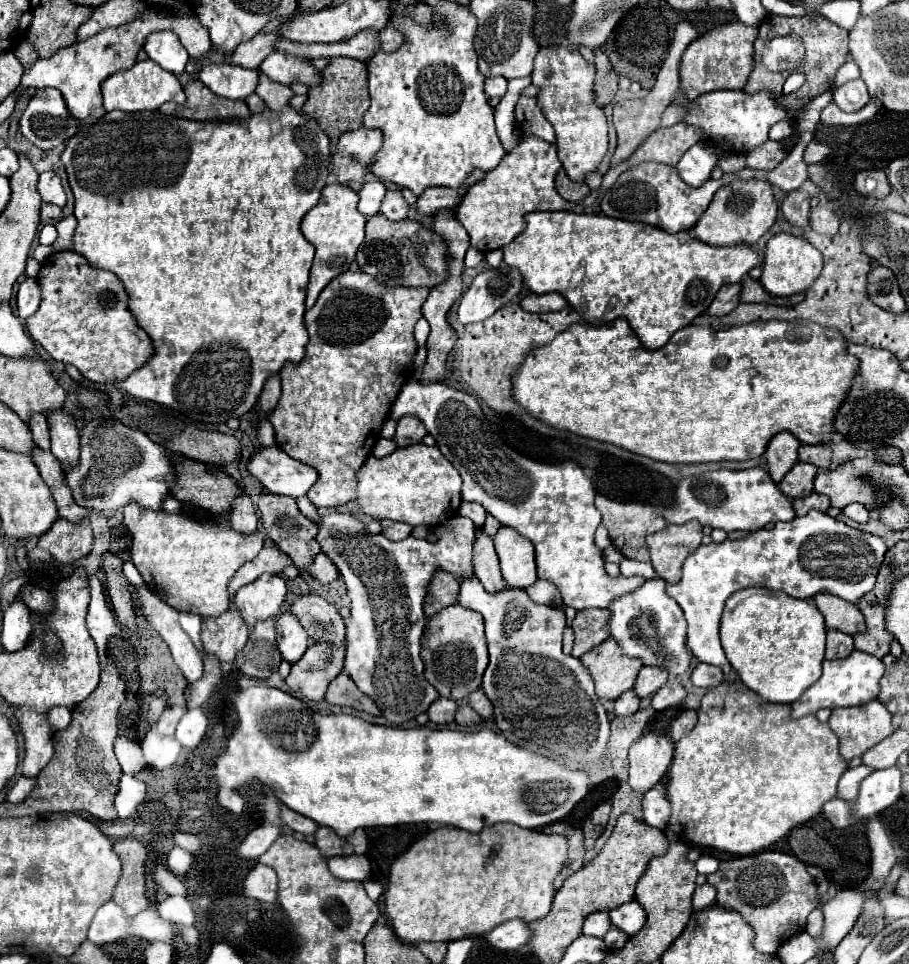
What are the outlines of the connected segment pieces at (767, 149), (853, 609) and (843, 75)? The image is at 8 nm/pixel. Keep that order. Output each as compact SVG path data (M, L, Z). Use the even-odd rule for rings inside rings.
M766 141L766 143L750 149L748 153L744 153L744 157L746 157L746 167L748 169L770 171L786 157L786 149L778 141Z
M818 593L816 597L812 597L812 601L818 607L818 611L824 615L828 629L838 629L848 635L864 631L864 617L854 603L848 603L828 593ZM858 613L860 613L860 623L858 623Z
M846 61L846 63L838 69L838 73L836 73L836 83L834 83L834 85L840 85L840 83L844 83L844 81L858 78L861 78L858 66L854 65L852 61Z

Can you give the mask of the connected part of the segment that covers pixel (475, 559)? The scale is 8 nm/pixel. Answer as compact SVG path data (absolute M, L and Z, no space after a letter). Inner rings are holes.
M476 527L476 541L472 549L472 567L474 575L480 579L486 591L496 593L506 587L506 581L500 575L500 565L498 557L492 545L492 539L484 533L482 527Z

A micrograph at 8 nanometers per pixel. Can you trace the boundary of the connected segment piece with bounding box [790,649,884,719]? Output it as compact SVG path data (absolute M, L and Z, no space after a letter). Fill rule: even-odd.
M854 649L846 659L836 661L824 661L822 663L822 677L816 681L816 685L808 687L806 693L802 693L800 701L794 701L790 707L790 717L800 719L810 713L816 713L818 709L836 709L836 707L850 707L850 705L864 705L868 701L878 699L880 695L880 679L884 675L884 663L878 657L872 657L864 651Z

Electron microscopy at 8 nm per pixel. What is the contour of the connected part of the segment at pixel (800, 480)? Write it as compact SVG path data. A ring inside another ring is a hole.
M796 463L788 475L780 481L780 489L786 497L806 497L812 493L814 487L814 477L816 477L818 469L810 463Z

